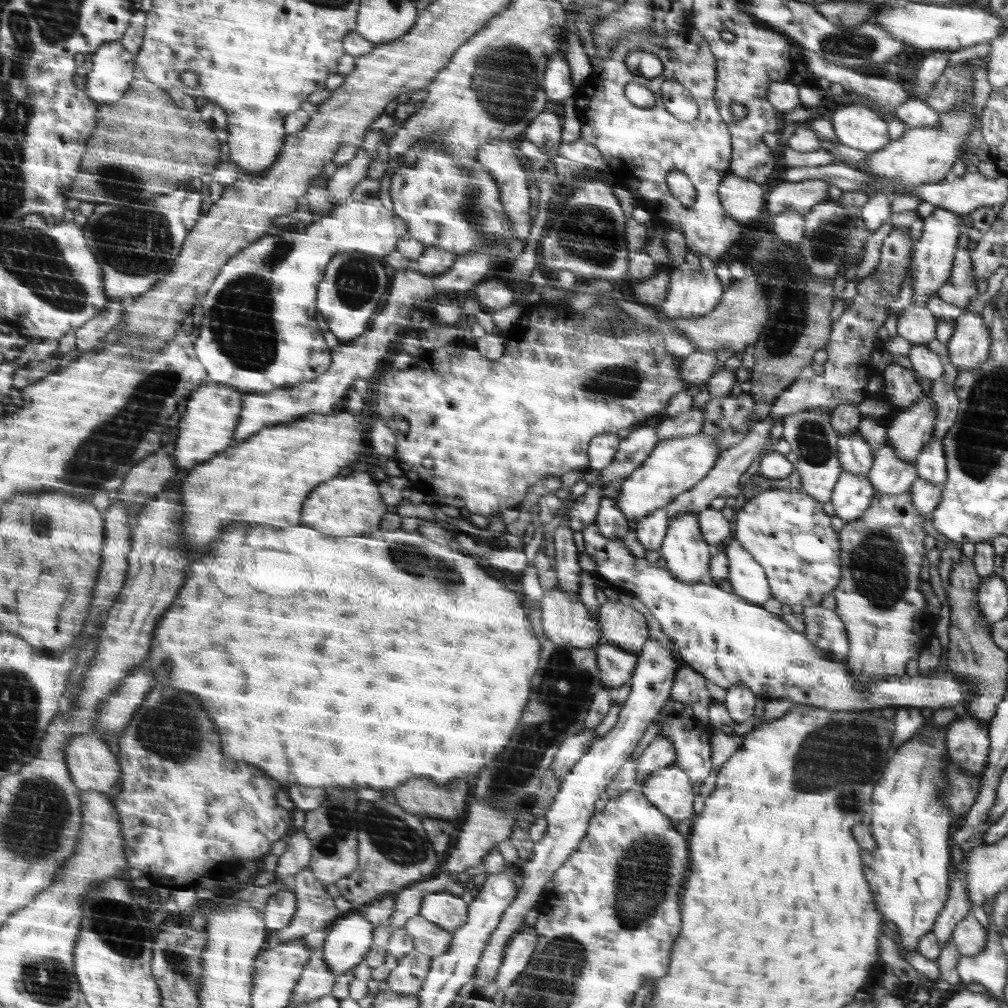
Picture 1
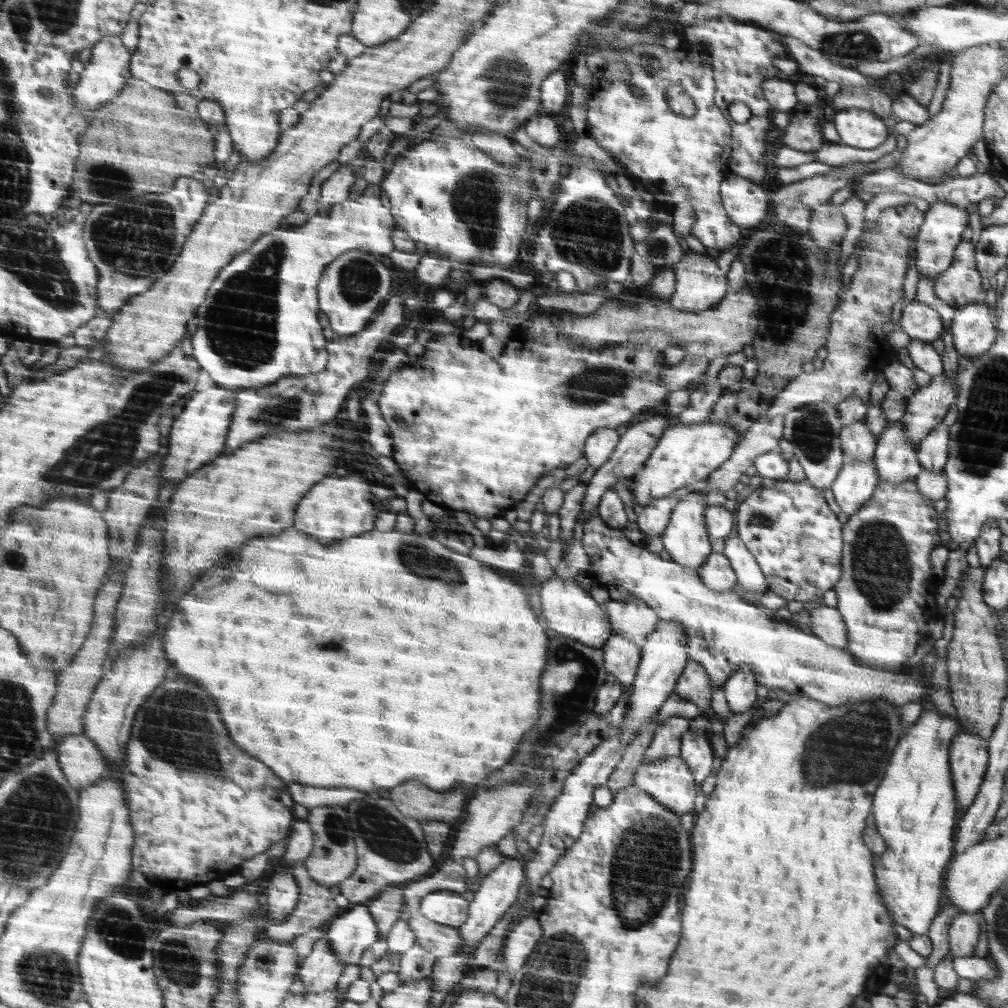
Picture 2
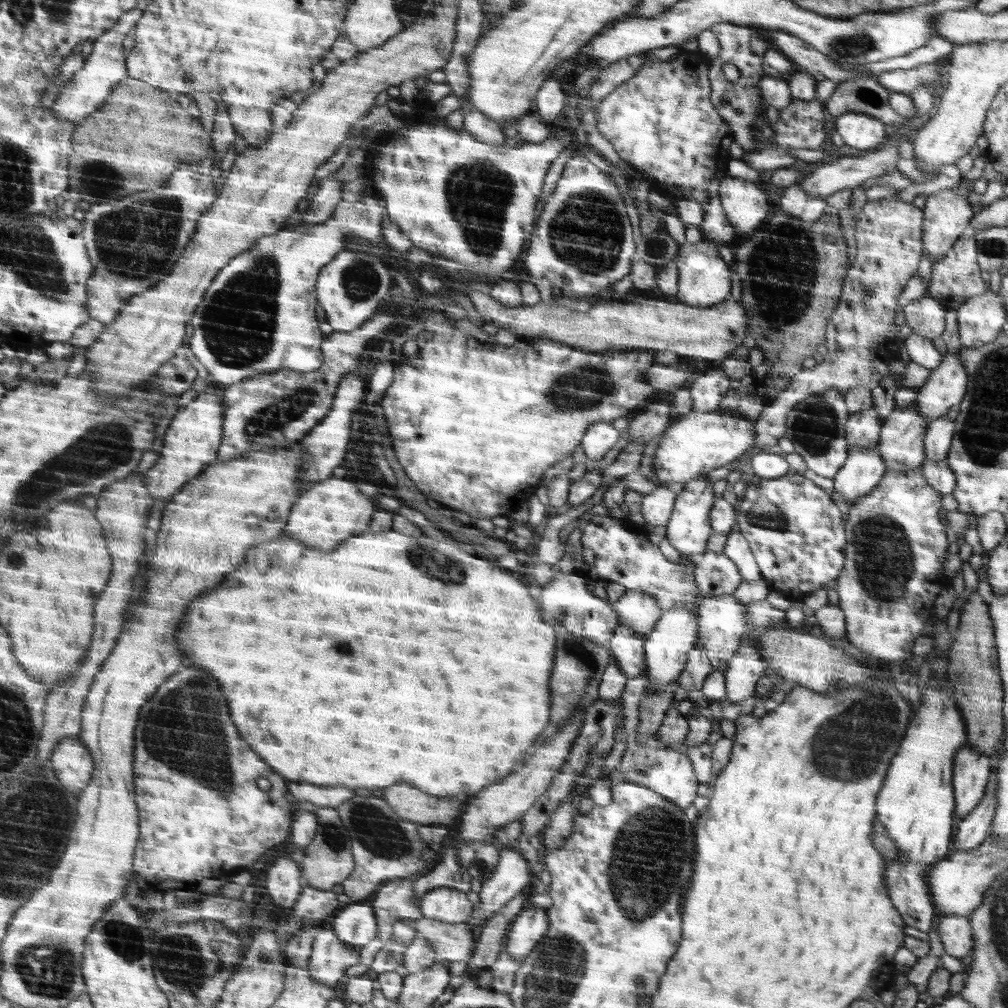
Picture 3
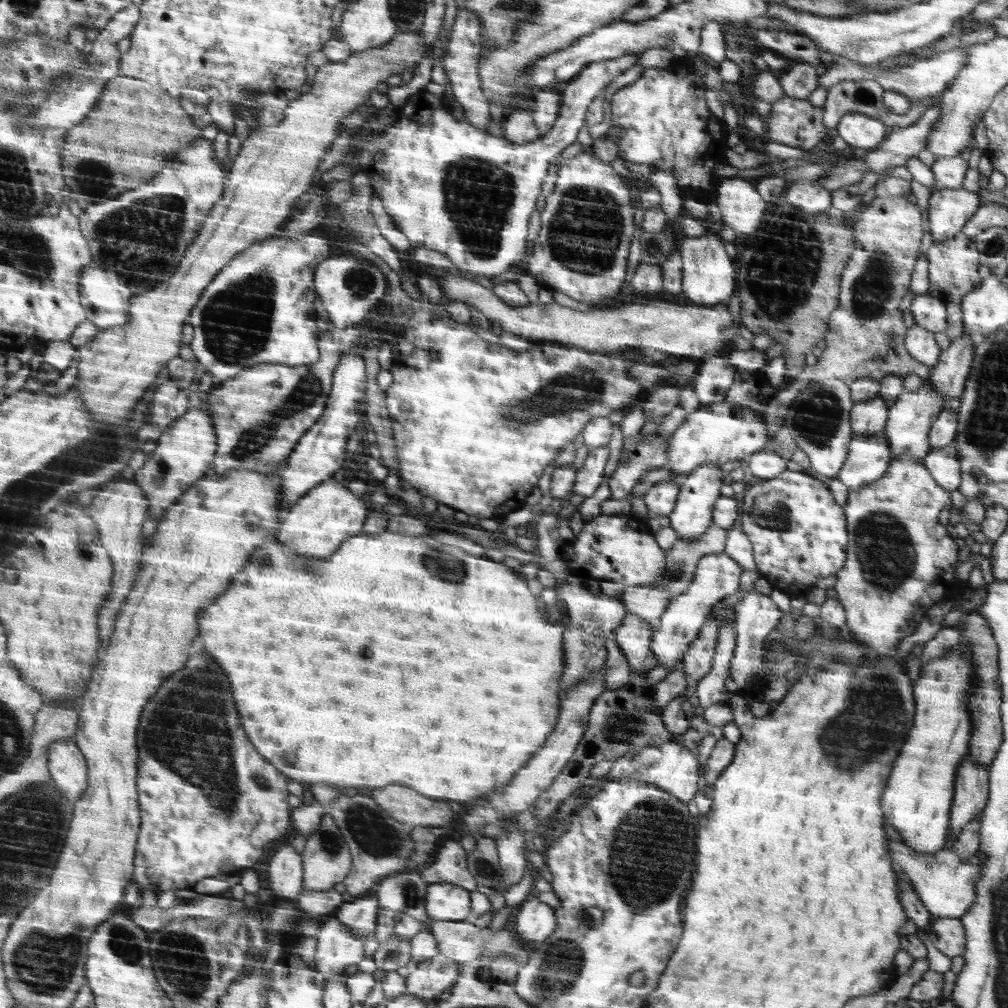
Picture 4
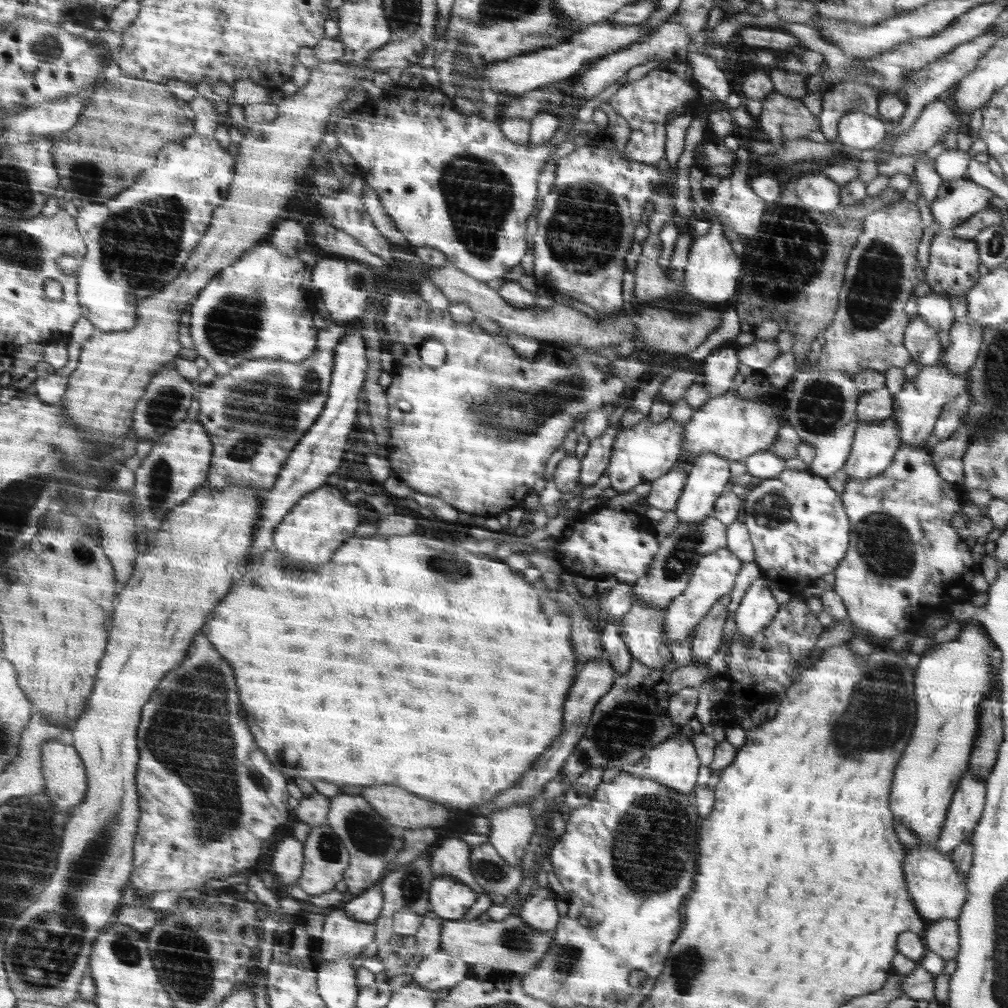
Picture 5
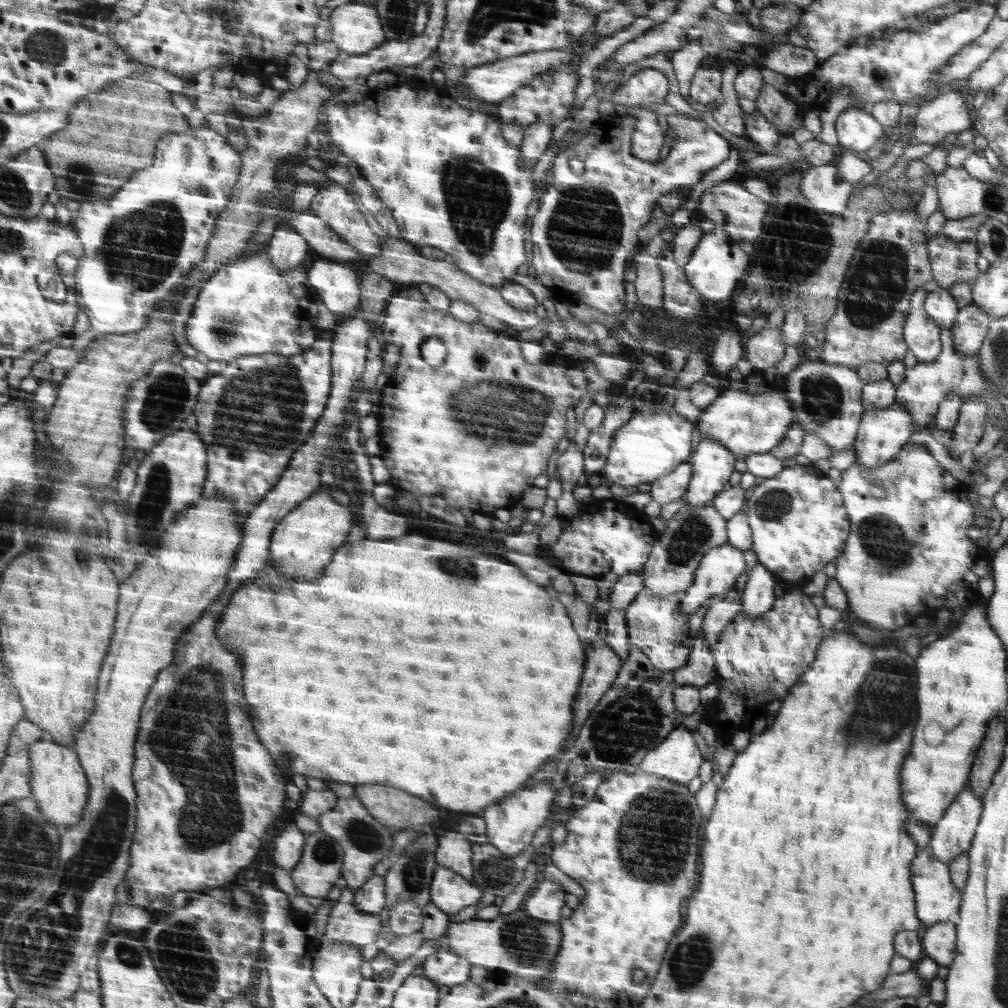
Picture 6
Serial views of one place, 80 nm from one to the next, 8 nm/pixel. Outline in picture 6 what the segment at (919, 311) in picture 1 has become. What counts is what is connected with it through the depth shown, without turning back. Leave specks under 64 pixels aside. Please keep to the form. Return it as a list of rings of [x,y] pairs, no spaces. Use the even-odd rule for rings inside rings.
[[[943,288],[928,293],[922,307],[941,329],[951,329],[957,320],[957,315],[960,314],[956,297]]]

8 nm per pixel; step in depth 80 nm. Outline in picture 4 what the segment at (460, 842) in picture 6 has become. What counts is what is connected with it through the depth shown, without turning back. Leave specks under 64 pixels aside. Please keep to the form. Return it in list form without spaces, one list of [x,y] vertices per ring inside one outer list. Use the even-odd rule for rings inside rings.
[[[447,841],[434,857],[433,863],[422,871],[422,879],[428,885],[448,882],[469,891],[476,889],[476,880],[466,868],[466,852],[458,842]]]

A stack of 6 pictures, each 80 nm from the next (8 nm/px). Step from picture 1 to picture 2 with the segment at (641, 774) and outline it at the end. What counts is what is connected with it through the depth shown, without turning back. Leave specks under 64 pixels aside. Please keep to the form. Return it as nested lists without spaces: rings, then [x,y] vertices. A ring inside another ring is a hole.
[[[674,715],[666,719],[655,732],[651,744],[643,754],[643,760],[679,756],[680,740],[682,740],[683,734],[689,731],[690,725],[690,720],[684,717]]]

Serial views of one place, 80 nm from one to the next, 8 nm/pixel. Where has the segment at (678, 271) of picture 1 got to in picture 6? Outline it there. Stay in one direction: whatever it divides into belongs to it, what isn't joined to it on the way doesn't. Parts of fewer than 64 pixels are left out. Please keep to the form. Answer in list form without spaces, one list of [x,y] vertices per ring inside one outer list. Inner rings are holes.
[[[715,227],[711,232],[702,235],[683,269],[688,282],[706,300],[718,302],[726,300],[734,292],[740,276],[746,270],[746,264],[748,264],[746,252],[740,250],[740,246],[724,232],[723,228]]]

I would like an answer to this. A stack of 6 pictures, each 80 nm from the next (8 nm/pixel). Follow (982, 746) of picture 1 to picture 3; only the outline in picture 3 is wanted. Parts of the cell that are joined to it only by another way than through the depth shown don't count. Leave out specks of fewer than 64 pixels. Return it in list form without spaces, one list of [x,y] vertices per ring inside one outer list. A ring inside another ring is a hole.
[[[968,743],[957,752],[953,760],[953,791],[957,793],[957,822],[966,818],[984,798],[991,774],[993,774],[992,760],[984,753],[970,748]]]

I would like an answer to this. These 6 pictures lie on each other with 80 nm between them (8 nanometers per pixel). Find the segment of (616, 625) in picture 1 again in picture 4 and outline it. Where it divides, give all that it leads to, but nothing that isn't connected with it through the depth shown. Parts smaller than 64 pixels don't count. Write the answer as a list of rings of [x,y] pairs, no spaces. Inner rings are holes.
[[[713,522],[709,530],[697,540],[677,540],[670,551],[665,552],[665,569],[661,580],[657,584],[648,586],[625,587],[622,594],[622,603],[629,614],[638,614],[644,621],[650,622],[654,630],[660,626],[660,619],[665,614],[665,610],[674,598],[689,591],[689,584],[696,576],[697,564],[706,555],[720,553],[725,550],[728,542],[728,530]]]

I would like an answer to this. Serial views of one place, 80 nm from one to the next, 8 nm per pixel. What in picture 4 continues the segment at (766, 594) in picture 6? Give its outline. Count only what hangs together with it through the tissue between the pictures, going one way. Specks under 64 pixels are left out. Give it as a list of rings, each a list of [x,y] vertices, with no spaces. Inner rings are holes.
[[[754,590],[744,594],[742,600],[735,606],[735,610],[737,647],[734,649],[734,656],[730,666],[730,677],[725,680],[725,687],[731,695],[734,693],[742,694],[742,692],[746,692],[749,683],[754,682],[753,678],[758,675],[760,665],[762,665],[764,640],[770,634],[774,633],[774,628],[780,623],[783,614],[770,596],[764,596]]]

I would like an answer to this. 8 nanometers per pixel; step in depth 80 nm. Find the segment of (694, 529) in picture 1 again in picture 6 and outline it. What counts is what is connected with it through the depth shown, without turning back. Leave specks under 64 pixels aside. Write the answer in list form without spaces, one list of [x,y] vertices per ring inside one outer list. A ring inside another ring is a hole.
[[[707,438],[700,439],[697,451],[690,457],[693,473],[682,496],[688,508],[699,508],[717,494],[728,487],[728,480],[734,472],[734,462],[740,459],[734,452],[730,452],[721,441]]]

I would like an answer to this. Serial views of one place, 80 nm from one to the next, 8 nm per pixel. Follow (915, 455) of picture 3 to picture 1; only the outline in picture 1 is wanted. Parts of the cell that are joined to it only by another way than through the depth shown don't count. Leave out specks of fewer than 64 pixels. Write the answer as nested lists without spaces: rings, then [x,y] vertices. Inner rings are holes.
[[[889,440],[876,452],[869,479],[876,494],[903,494],[911,490],[913,482],[919,478],[917,468],[897,456],[897,449]]]

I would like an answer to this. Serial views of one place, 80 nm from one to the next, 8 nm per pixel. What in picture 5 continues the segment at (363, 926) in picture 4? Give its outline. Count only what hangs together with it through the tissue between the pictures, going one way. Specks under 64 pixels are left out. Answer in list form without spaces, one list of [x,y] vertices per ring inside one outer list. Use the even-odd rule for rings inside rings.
[[[380,884],[371,886],[360,896],[355,895],[349,902],[343,904],[345,913],[357,922],[376,924],[378,916],[381,915],[381,908],[385,904],[385,897]]]

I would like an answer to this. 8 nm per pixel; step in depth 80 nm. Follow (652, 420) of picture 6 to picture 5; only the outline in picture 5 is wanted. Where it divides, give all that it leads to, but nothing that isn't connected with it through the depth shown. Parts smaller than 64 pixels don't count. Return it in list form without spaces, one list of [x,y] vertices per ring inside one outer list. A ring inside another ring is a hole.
[[[648,416],[640,423],[622,429],[617,434],[611,451],[611,459],[607,468],[611,487],[617,494],[624,494],[632,491],[635,486],[644,481],[656,480],[659,476],[665,475],[676,462],[678,454],[684,444],[685,426],[676,423],[668,417],[662,423],[649,422]]]

